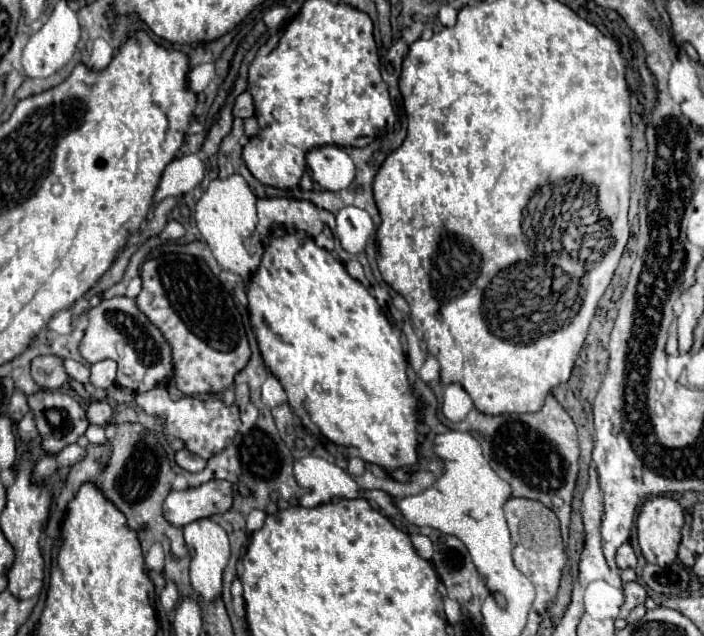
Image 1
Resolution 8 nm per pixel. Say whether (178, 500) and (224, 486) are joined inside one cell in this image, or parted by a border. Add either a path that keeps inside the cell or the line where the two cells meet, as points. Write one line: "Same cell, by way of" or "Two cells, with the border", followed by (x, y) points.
Same cell, by way of (201, 496)

